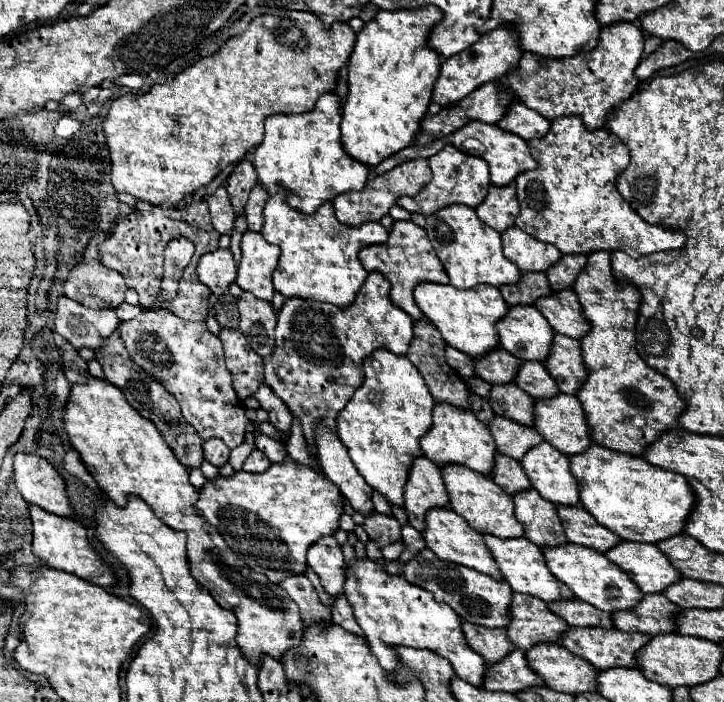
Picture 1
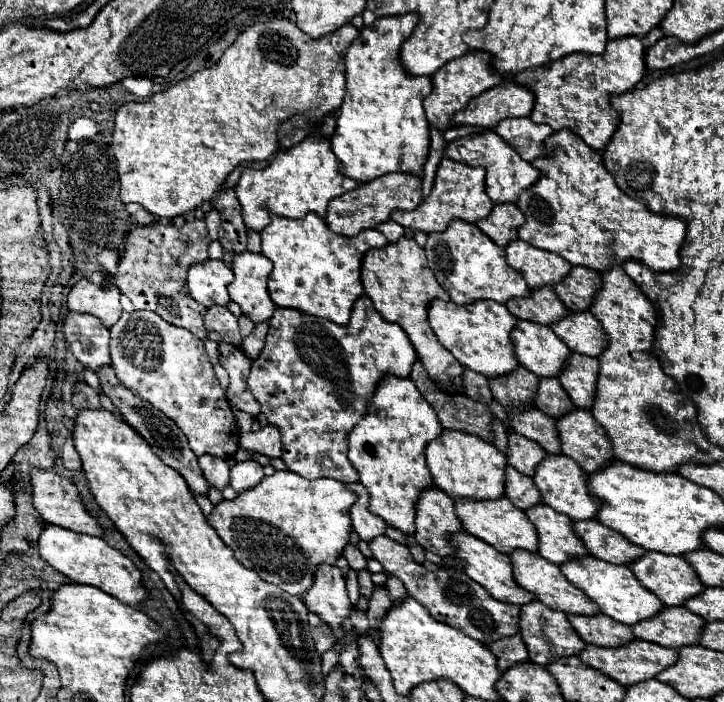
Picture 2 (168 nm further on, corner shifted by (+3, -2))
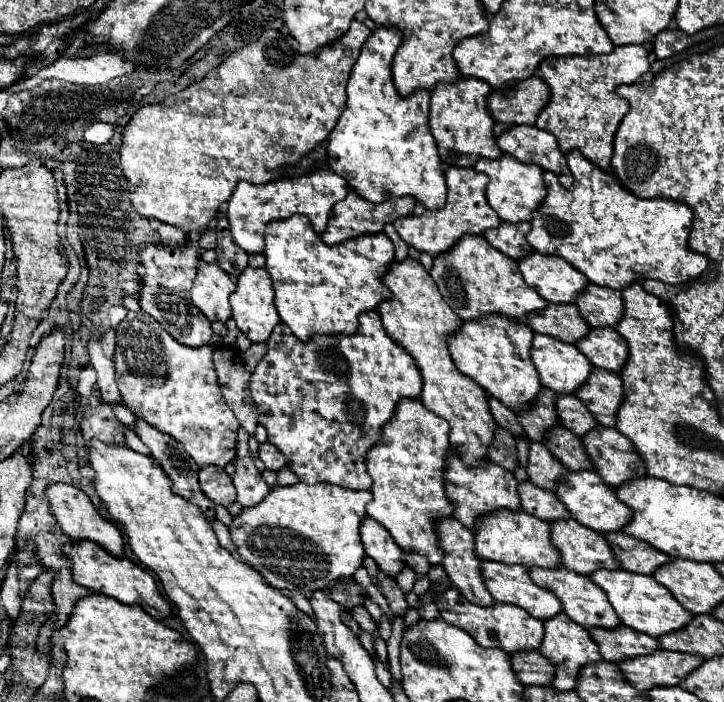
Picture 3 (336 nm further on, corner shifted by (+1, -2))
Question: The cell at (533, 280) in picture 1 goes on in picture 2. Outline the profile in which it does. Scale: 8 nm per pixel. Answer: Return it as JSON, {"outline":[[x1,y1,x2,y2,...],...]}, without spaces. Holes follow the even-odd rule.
{"outline":[[550,286,532,290,532,294,526,298,512,298,506,304,506,308,518,320,528,320,544,326,550,326,558,322,558,318,568,316,568,308,562,304,562,300,556,296,556,292]]}

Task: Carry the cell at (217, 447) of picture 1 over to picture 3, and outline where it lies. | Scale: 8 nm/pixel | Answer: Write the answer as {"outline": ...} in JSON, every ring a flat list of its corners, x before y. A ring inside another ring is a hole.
{"outline":[[204,466,200,470,200,486,206,492,210,500,222,506,230,506,236,500,236,488,232,484,230,474,226,474,224,468,218,466]]}

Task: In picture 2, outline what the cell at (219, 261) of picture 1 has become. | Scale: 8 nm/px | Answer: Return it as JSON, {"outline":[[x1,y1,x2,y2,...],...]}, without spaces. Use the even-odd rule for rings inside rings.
{"outline":[[206,260,188,270,188,290,190,296,202,306,226,306,230,302,228,284,232,282,234,272,224,260]]}

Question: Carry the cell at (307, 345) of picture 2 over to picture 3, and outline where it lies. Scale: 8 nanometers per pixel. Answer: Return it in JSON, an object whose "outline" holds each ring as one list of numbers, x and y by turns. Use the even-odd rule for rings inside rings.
{"outline":[[370,310,370,312,360,314,360,326,358,326,356,334,352,334,352,336,344,336,344,334,330,334,330,336,328,336,328,334,314,334,314,336,310,336,308,342,298,340,298,338,292,334,292,330,290,330,284,322,280,322,280,324,272,330,272,334,270,334,266,346,268,346,266,356,260,360,260,364,258,364,256,370,252,372,250,394,252,394,252,400,254,400,256,406,258,406,258,414,260,414,260,416,258,416,258,422,260,422,262,426,266,426,266,430,268,430,268,440,270,440,274,446,278,446,280,452,286,456,288,468,290,468,290,470,298,476,298,480,304,482,304,484,330,482,330,484,338,484,338,486,350,488,350,490,370,490,372,478,366,474,366,464,364,464,364,454,366,454,366,450,378,440,380,428,390,420,390,416,392,416,392,412,394,412,398,400,402,400,402,398,420,398,422,376,420,376,420,372,418,372,418,366,416,366,414,358,412,358,410,354,406,354,406,350,386,334,386,330,384,330,384,326,382,326,382,320,380,320,380,314,378,314,376,310]]}

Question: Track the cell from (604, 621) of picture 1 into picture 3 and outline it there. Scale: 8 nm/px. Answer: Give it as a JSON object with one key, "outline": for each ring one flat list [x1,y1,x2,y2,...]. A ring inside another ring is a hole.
{"outline":[[618,626,614,630,604,628,588,628,592,640,598,644,600,654,608,662,618,662,624,658,634,658,642,654,652,654,658,650,658,640,646,634,638,634,628,626]]}

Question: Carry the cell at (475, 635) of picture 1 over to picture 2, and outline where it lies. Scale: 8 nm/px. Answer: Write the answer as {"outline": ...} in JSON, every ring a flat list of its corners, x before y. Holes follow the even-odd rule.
{"outline":[[520,634,512,636,512,638,502,638,494,644,488,646,492,650,492,654,498,658,498,668,500,672,506,672,508,668,512,668,514,664,524,664,530,662,528,658,528,648,524,646]]}

